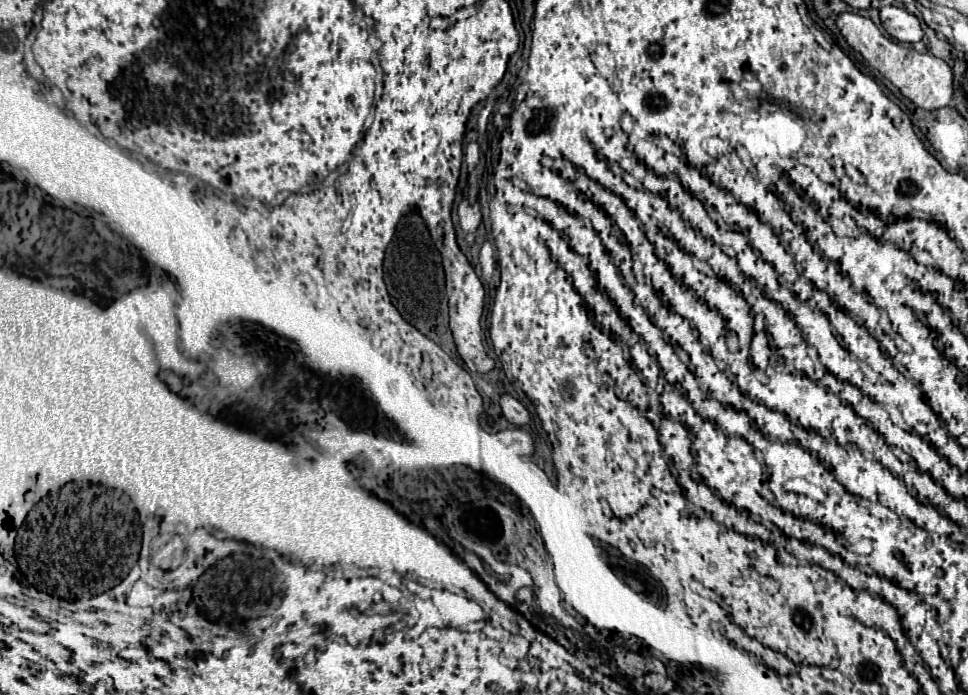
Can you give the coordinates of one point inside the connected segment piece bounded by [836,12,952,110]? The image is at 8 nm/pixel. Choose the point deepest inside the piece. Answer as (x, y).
(926, 80)

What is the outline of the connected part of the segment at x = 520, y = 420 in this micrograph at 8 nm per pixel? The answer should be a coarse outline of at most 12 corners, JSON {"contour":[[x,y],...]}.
{"contour":[[502,394],[502,414],[514,426],[530,422],[528,410],[510,394]]}

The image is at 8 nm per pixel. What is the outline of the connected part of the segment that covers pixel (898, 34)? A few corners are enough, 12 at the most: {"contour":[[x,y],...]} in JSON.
{"contour":[[880,8],[884,30],[898,42],[924,36],[920,20],[904,8]]}

